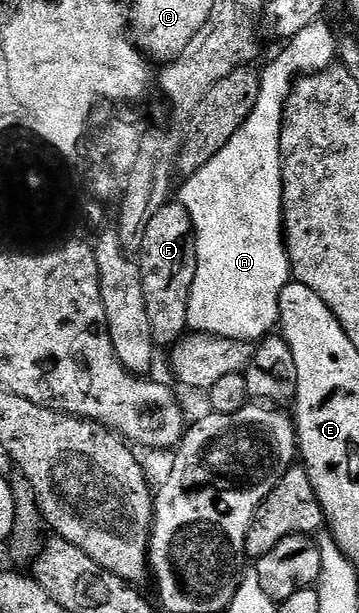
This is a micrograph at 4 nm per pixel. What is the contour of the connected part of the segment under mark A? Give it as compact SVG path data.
M318 20L307 24L307 28L295 32L295 36L288 39L282 46L285 47L266 64L265 70L260 71L259 100L255 100L255 108L251 108L251 116L247 116L247 120L243 120L239 132L235 132L235 136L231 136L231 140L227 140L227 144L223 144L223 148L219 148L219 152L215 156L211 156L211 160L207 160L207 164L203 164L203 168L199 168L194 174L188 175L184 179L185 183L182 186L180 183L179 186L179 194L181 190L179 201L182 206L187 208L187 212L193 221L193 248L197 255L197 267L195 268L195 284L191 284L191 296L187 304L187 320L189 321L189 330L198 334L214 334L231 340L247 340L256 344L272 331L269 330L272 326L274 329L279 322L279 296L291 280L289 257L285 251L285 236L281 220L281 129L283 128L283 112L289 99L289 93L293 90L293 83L298 78L307 74L314 74L320 70L326 70L327 67L338 61L339 38L338 35L333 35L332 28L325 23L325 20Z

